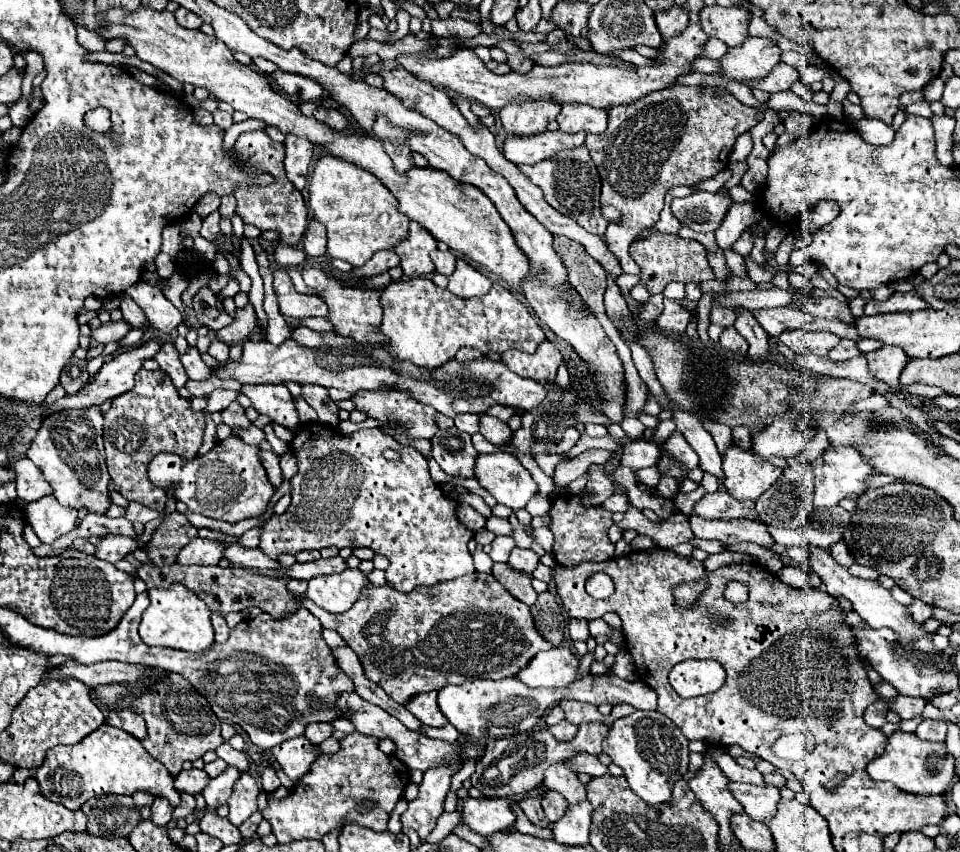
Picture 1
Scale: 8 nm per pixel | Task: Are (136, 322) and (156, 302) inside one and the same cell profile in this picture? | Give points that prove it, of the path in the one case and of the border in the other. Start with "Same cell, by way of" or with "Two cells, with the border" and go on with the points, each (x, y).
Two cells, with the border (126, 292), (129, 296), (131, 296), (131, 298), (133, 298), (133, 300), (135, 300), (137, 306), (139, 306), (139, 308), (143, 310), (146, 317)

